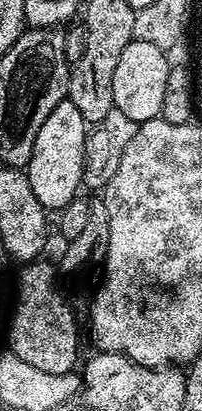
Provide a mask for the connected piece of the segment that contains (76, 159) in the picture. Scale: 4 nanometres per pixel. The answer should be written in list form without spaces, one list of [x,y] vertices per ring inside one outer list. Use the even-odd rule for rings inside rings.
[[[71,101],[60,102],[51,108],[51,116],[43,120],[43,128],[35,136],[35,144],[31,148],[31,160],[27,167],[31,192],[35,192],[35,200],[43,204],[46,211],[60,212],[73,198],[78,197],[85,177],[85,139],[87,137],[87,123],[83,112]]]

